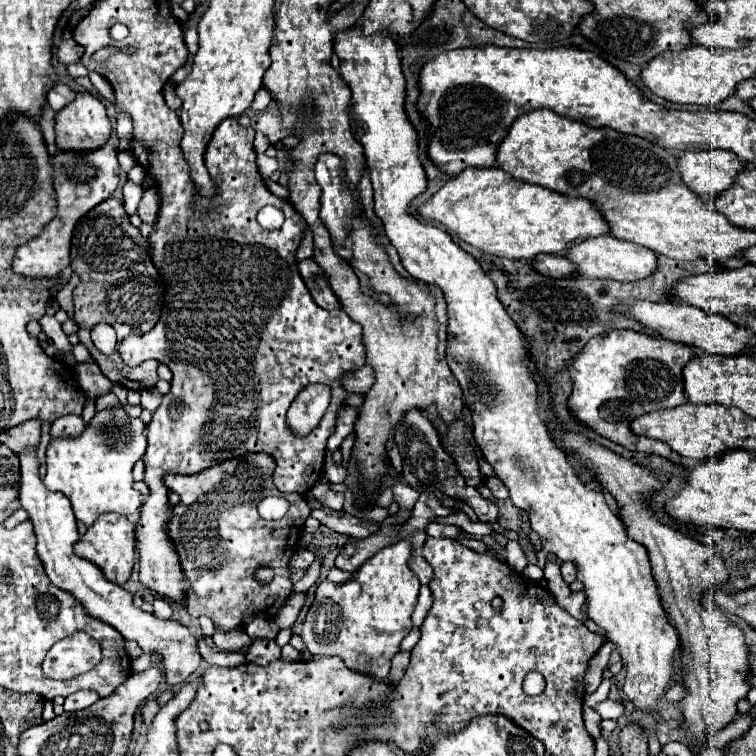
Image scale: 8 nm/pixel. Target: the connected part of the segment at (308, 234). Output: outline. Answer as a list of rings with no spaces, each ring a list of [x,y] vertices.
[[[304,231],[304,239],[296,251],[296,259],[308,259],[312,257],[312,231]]]

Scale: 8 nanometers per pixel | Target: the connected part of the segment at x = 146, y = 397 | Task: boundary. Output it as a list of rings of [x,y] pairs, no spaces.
[[[156,387],[142,391],[142,407],[150,409],[150,411],[156,411],[158,409],[160,399],[162,399],[162,395],[160,395],[160,391]]]

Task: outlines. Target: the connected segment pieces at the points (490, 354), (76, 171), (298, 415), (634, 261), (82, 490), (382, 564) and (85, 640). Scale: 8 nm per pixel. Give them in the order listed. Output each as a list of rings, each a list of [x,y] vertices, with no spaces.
[[[354,25],[342,29],[334,35],[334,51],[340,57],[340,75],[346,79],[352,89],[350,101],[350,123],[356,141],[364,147],[366,165],[370,169],[372,187],[374,187],[374,211],[382,219],[384,231],[392,245],[396,247],[404,269],[420,281],[428,281],[430,285],[438,285],[444,293],[448,305],[448,349],[446,359],[448,365],[458,379],[464,391],[464,403],[468,405],[474,419],[474,439],[480,445],[484,459],[492,465],[498,479],[508,487],[510,499],[516,507],[528,511],[532,531],[538,533],[542,541],[542,549],[536,553],[537,566],[545,567],[547,555],[552,553],[558,559],[568,559],[574,563],[578,571],[578,581],[584,583],[584,591],[588,597],[588,615],[590,619],[602,627],[618,647],[620,659],[626,667],[626,677],[622,685],[622,693],[628,701],[648,713],[658,711],[658,703],[662,695],[666,695],[672,675],[674,675],[674,653],[680,645],[678,631],[672,623],[668,623],[666,613],[660,605],[656,581],[650,571],[650,561],[646,549],[626,535],[626,529],[614,511],[610,511],[604,493],[588,489],[572,465],[566,459],[566,453],[552,441],[552,435],[538,413],[538,383],[534,381],[534,373],[530,369],[528,351],[520,337],[516,323],[504,311],[502,303],[496,297],[496,287],[492,279],[482,271],[478,261],[462,251],[452,237],[436,227],[431,222],[422,220],[408,213],[410,201],[426,189],[426,173],[418,161],[418,137],[414,127],[408,123],[404,113],[404,75],[400,69],[398,45],[388,35],[388,31],[378,31],[374,35],[364,35],[362,27]]]
[[[114,131],[106,145],[94,151],[58,151],[50,157],[52,181],[58,197],[56,217],[34,239],[20,245],[12,259],[12,271],[30,279],[54,279],[70,265],[70,239],[78,219],[92,207],[108,199],[118,187],[118,153],[120,137]]]
[[[324,383],[304,387],[304,391],[300,391],[292,407],[288,409],[288,425],[292,427],[292,431],[298,431],[298,435],[312,431],[312,427],[316,427],[316,423],[328,409],[330,397],[330,387],[326,387]]]
[[[600,235],[594,239],[586,239],[582,243],[572,245],[568,249],[566,259],[576,265],[576,275],[580,277],[592,277],[592,279],[616,279],[616,281],[636,281],[648,277],[656,269],[656,253],[642,247],[634,245],[628,241],[618,241],[612,235]]]
[[[122,403],[98,411],[90,423],[86,423],[82,435],[78,437],[58,437],[52,439],[48,449],[46,449],[46,475],[44,475],[44,485],[50,491],[60,491],[64,493],[74,509],[74,515],[78,521],[84,525],[92,525],[100,513],[114,511],[126,517],[134,517],[140,505],[144,503],[144,497],[132,487],[132,467],[138,459],[142,459],[146,451],[146,425],[140,417],[130,417],[124,409]]]
[[[402,539],[364,561],[348,581],[340,585],[320,581],[300,633],[312,655],[336,655],[352,671],[386,679],[400,641],[412,629],[410,615],[420,589],[420,581],[408,565],[410,557],[412,543]]]
[[[76,631],[72,637],[56,641],[42,663],[46,677],[68,680],[90,671],[102,659],[102,649],[86,631]]]

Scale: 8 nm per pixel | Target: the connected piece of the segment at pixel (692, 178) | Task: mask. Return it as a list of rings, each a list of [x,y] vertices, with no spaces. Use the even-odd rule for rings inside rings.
[[[722,149],[684,151],[678,157],[678,173],[682,181],[700,197],[714,197],[728,189],[744,163]]]

